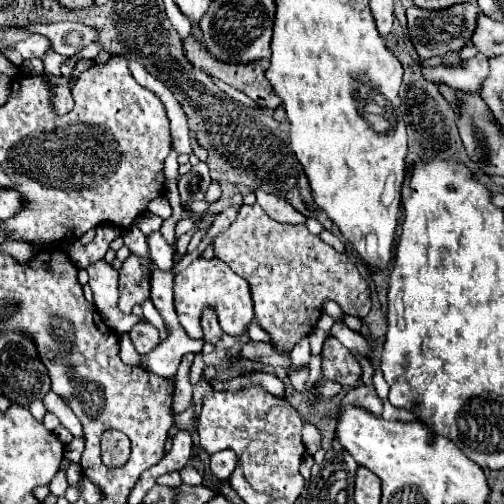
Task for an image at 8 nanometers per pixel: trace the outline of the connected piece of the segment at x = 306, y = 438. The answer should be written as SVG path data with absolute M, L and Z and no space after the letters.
M304 424L304 428L302 428L302 442L304 442L304 446L306 446L306 452L308 454L314 454L318 448L320 448L320 444L322 444L322 436L320 436L320 430L316 428L316 426L312 426L312 424Z

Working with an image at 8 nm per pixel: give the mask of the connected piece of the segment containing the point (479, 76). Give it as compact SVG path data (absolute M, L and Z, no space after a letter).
M476 54L474 58L466 60L460 68L446 68L446 66L422 66L422 76L434 84L446 84L460 90L480 92L482 82L488 76L488 58Z

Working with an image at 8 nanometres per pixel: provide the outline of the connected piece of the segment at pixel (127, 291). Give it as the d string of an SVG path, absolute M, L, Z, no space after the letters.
M130 254L120 268L120 310L130 314L138 302L150 297L150 262Z

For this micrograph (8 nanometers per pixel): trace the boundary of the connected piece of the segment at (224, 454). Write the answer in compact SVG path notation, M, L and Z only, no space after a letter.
M232 450L216 452L216 454L212 454L212 458L210 458L210 472L212 472L218 480L222 480L222 482L228 480L228 476L230 476L232 470L234 470L234 466L236 466L236 454L234 454Z

